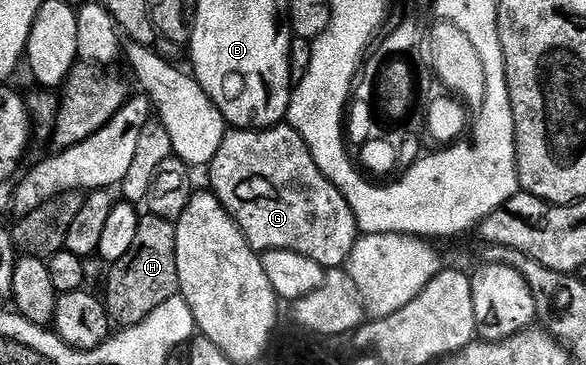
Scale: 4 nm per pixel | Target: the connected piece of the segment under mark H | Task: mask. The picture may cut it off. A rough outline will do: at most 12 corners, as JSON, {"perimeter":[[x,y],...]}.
{"perimeter":[[139,216],[104,277],[111,322],[144,323],[179,296],[175,222]]}

